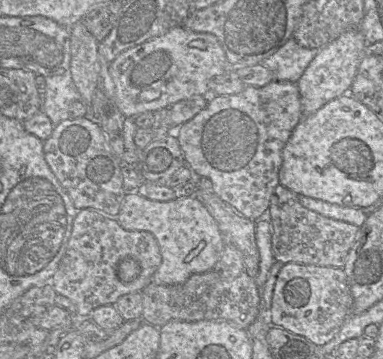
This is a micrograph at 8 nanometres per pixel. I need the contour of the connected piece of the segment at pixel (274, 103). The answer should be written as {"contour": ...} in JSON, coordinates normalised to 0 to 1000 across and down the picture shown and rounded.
{"contour":[[[713,223],[692,240],[642,240],[629,256],[606,265],[548,265],[538,298],[509,320],[499,334],[475,345],[454,362],[454,382],[462,384],[470,412],[480,429],[486,460],[514,490],[535,490],[554,507],[556,535],[587,565],[598,568],[614,588],[637,604],[668,618],[684,602],[695,602],[705,574],[705,552],[728,510],[728,474],[736,460],[736,418],[757,384],[768,357],[791,329],[791,306],[781,248],[773,231]]]}

